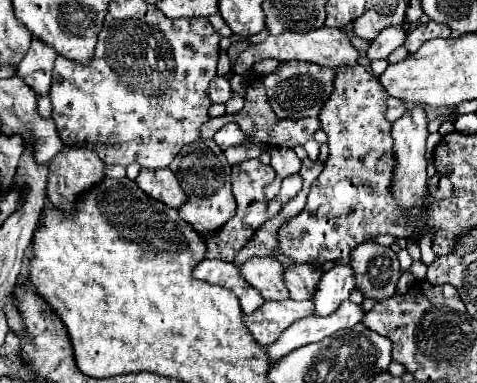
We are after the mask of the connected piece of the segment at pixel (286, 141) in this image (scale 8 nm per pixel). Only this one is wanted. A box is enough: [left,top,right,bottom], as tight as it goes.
[201,78,319,148]

